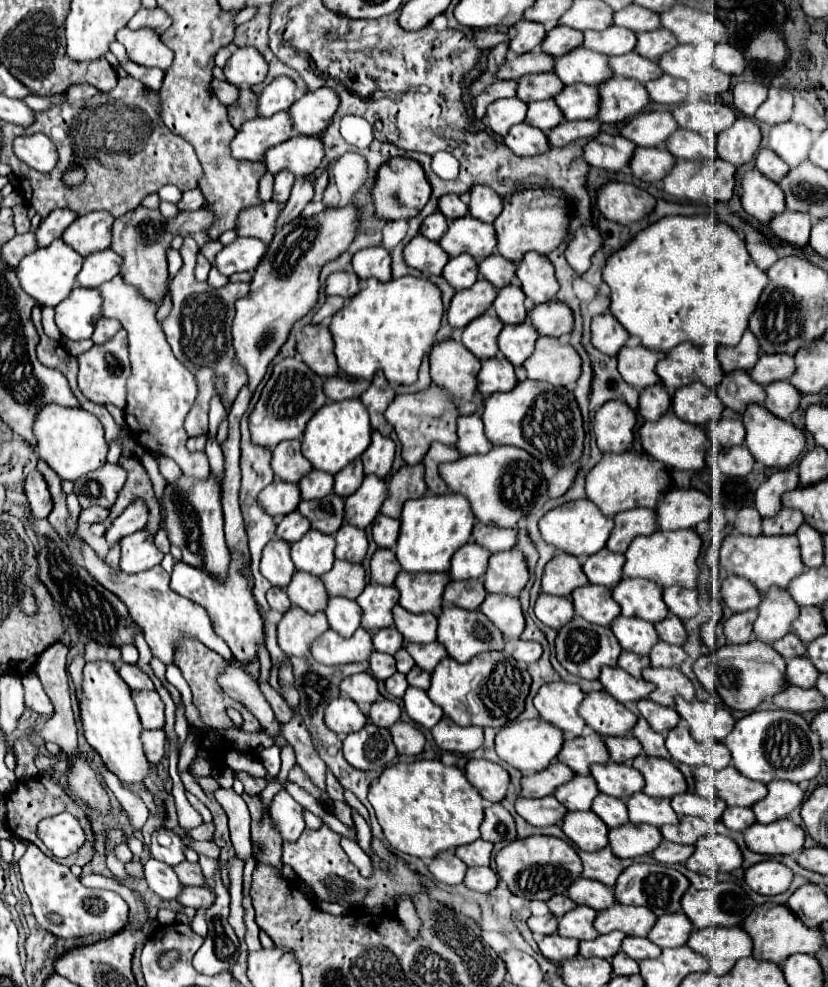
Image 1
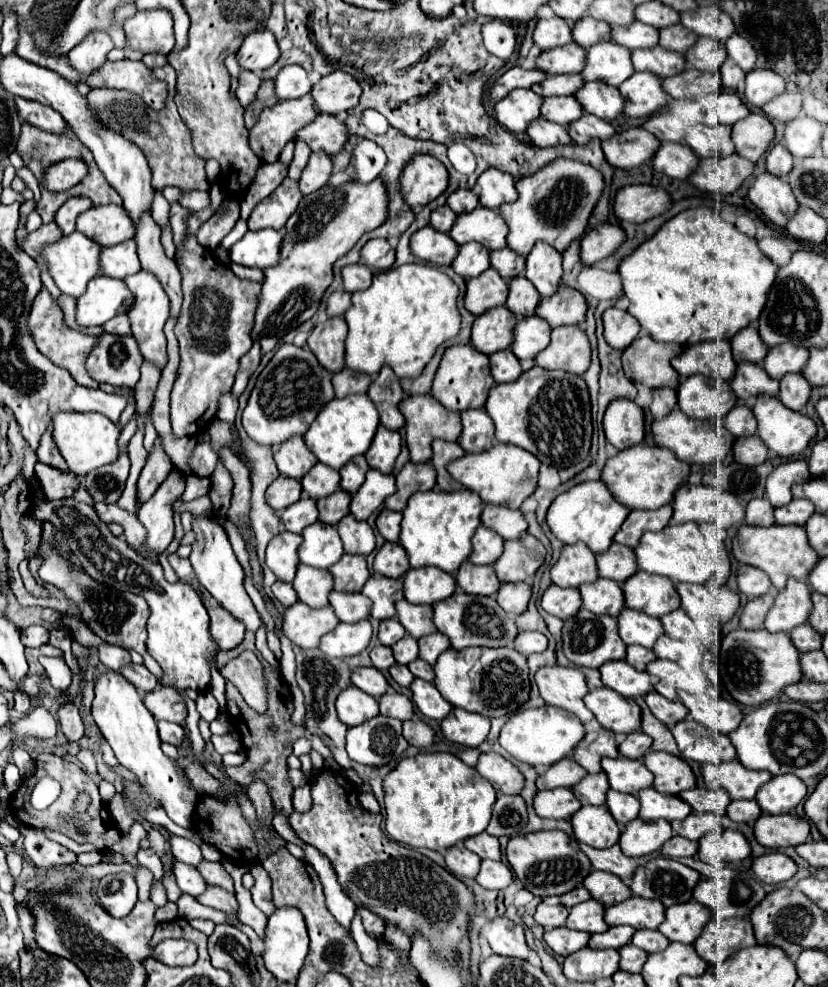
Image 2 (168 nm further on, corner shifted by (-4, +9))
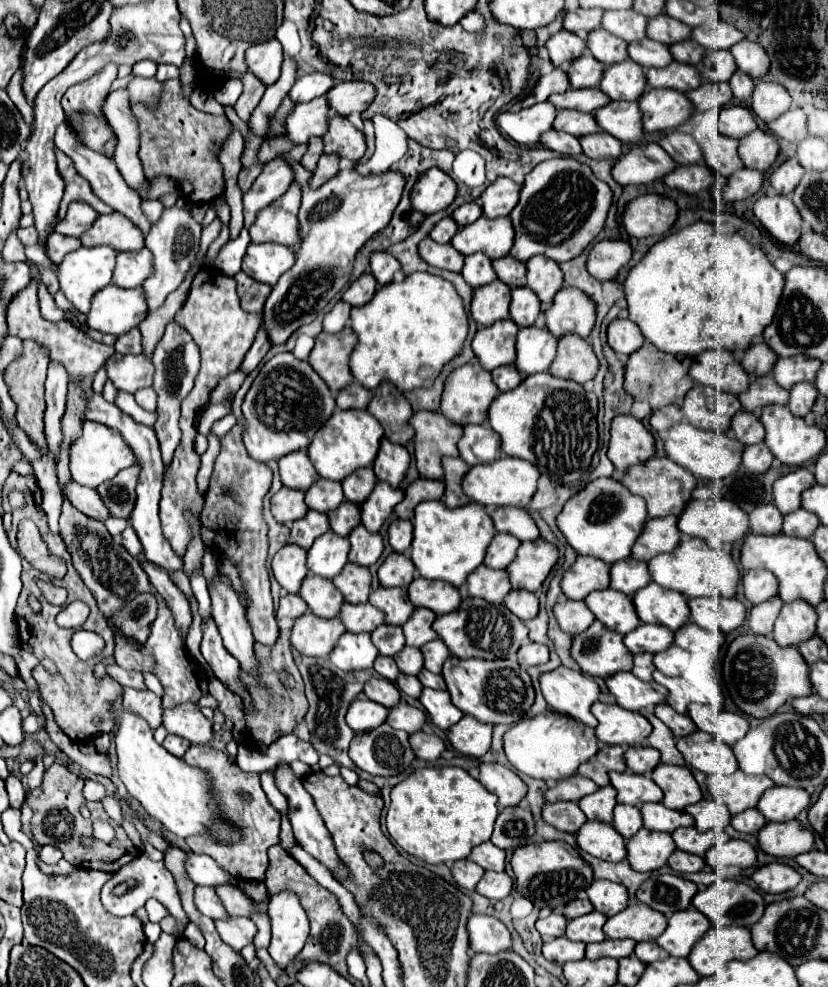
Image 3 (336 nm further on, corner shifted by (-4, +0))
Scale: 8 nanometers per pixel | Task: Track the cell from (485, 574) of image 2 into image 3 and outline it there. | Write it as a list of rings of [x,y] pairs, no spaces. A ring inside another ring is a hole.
[[[478,566],[470,576],[468,576],[468,592],[474,598],[484,598],[488,602],[500,604],[508,592],[512,590],[510,578],[506,570],[492,570],[488,566]]]

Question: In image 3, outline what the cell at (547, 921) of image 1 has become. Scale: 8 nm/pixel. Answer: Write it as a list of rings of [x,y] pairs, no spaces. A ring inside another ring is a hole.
[[[550,914],[548,918],[536,922],[536,930],[538,930],[540,936],[544,938],[544,942],[548,942],[548,940],[552,940],[552,938],[564,936],[566,924],[568,924],[568,920],[566,920],[564,916],[560,916],[560,914]]]

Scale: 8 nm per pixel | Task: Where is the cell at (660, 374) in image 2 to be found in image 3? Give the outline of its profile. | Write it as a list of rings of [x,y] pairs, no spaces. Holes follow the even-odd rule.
[[[646,342],[640,350],[630,354],[626,362],[624,390],[634,400],[650,402],[652,410],[660,410],[666,404],[676,404],[680,402],[680,396],[684,396],[684,366],[676,356],[660,352],[652,344]],[[680,382],[682,382],[682,390],[680,390]]]

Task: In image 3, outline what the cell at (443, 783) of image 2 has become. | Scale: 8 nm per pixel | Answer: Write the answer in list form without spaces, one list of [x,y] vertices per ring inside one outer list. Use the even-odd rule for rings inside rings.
[[[418,768],[392,788],[386,826],[396,844],[428,864],[468,858],[470,850],[490,840],[498,816],[498,798],[462,768]]]

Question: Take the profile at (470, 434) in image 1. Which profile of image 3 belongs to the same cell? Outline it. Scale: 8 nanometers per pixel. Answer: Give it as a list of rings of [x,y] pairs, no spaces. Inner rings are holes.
[[[488,422],[464,426],[464,436],[458,442],[460,458],[468,466],[494,462],[500,456],[500,436]]]

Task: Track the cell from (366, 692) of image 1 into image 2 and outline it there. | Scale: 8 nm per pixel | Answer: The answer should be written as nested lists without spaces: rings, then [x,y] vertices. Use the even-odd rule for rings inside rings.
[[[358,667],[352,671],[352,685],[362,689],[364,693],[372,695],[372,697],[382,697],[388,689],[388,681],[386,677],[376,669],[376,667]]]

